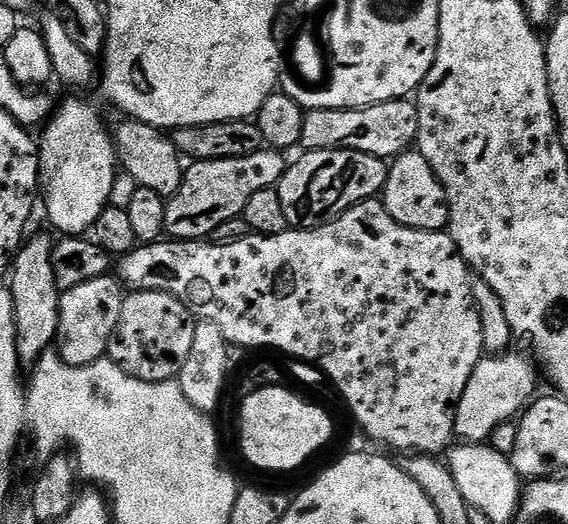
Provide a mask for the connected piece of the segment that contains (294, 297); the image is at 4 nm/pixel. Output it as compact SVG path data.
M377 198L365 199L362 203L357 203L355 207L348 208L339 219L334 219L331 223L326 223L322 227L311 227L309 229L287 229L284 233L279 235L255 235L253 233L245 235L242 239L234 239L231 243L215 243L213 241L203 241L200 239L179 239L177 241L159 241L156 243L144 243L135 246L133 251L126 252L121 256L116 263L117 278L120 280L123 288L127 292L133 293L136 291L162 291L165 295L176 297L176 301L180 301L190 314L197 317L199 320L207 323L215 323L220 325L220 333L224 333L226 341L230 345L240 343L274 343L275 346L284 347L288 351L297 352L298 355L304 355L307 359L317 359L318 363L326 367L334 379L338 380L338 386L342 387L346 396L353 403L354 411L358 413L358 417L362 419L362 423L369 427L369 431L373 432L380 439L384 439L385 443L395 444L397 452L400 453L417 453L420 455L433 455L435 457L441 456L443 452L451 446L452 440L455 438L454 433L454 418L456 417L456 409L460 397L464 397L464 389L468 385L468 381L472 377L472 373L476 369L476 365L484 357L482 346L484 345L484 337L480 333L480 313L474 304L472 297L472 285L470 284L472 272L466 266L464 257L458 251L458 246L452 241L452 237L446 231L417 231L416 229L408 229L404 225L400 225L388 213L388 209Z

